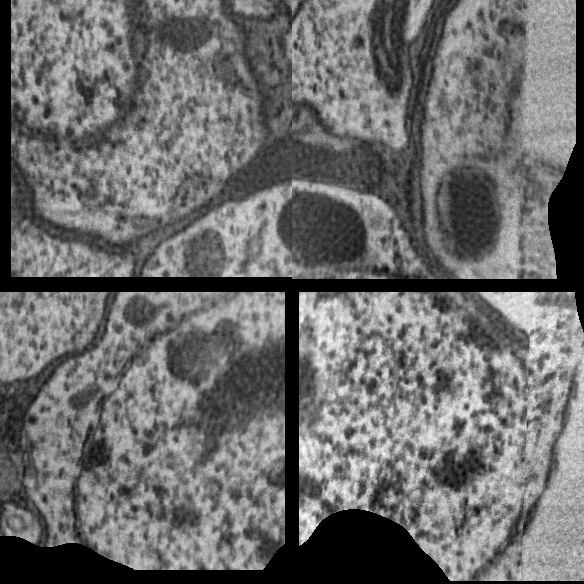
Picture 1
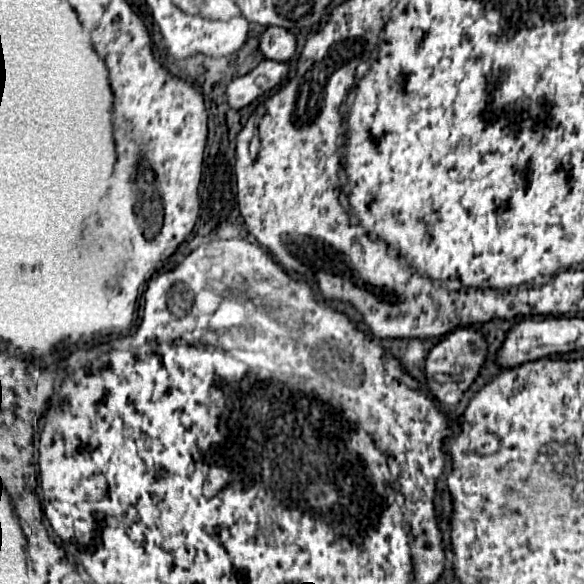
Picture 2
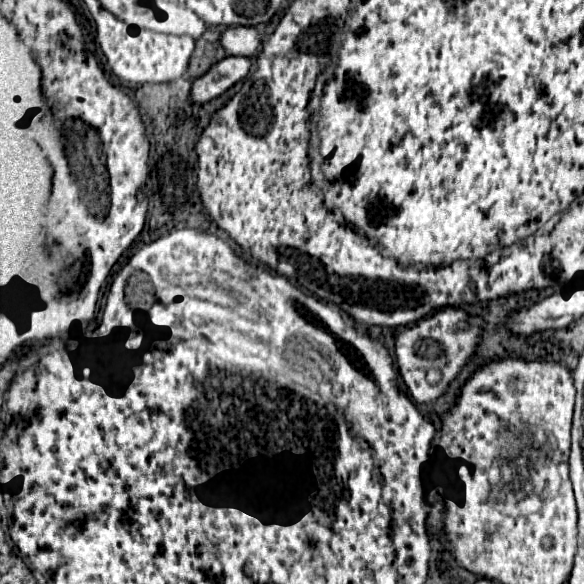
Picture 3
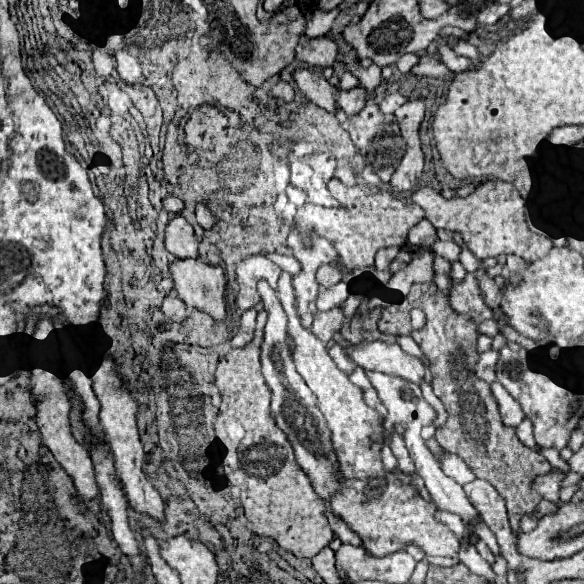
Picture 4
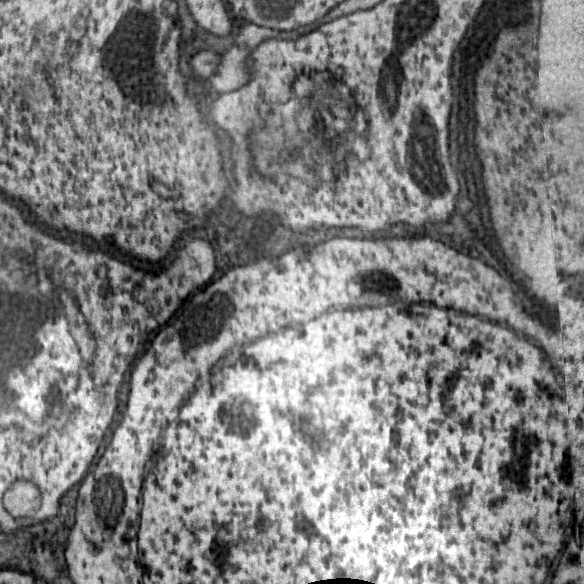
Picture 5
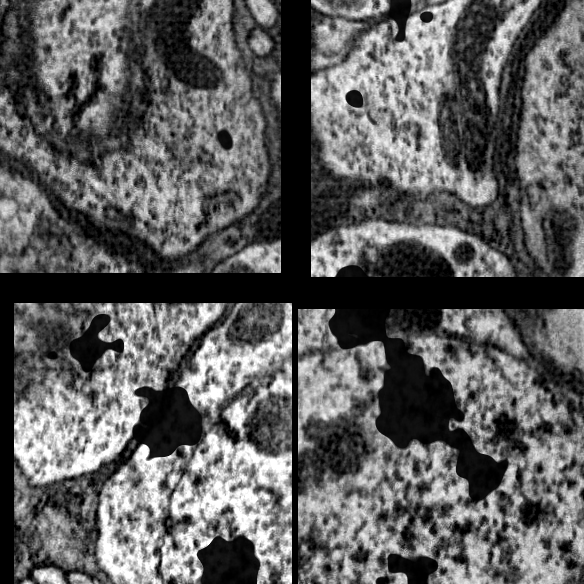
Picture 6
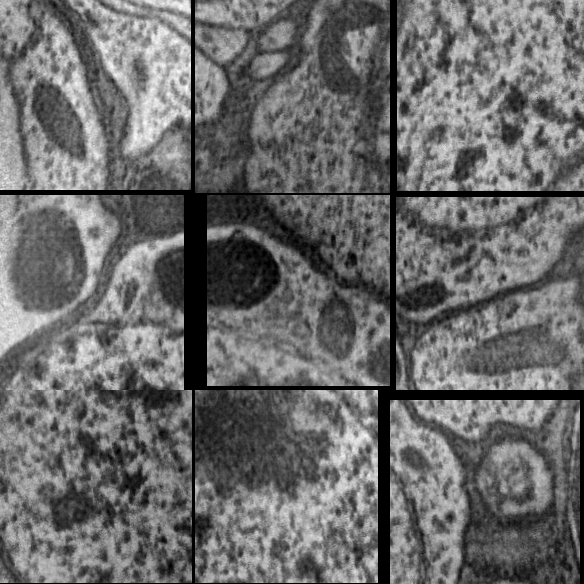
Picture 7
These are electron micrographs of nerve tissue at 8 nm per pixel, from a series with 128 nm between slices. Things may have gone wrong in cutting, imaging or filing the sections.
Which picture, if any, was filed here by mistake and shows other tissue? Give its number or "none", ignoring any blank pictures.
4

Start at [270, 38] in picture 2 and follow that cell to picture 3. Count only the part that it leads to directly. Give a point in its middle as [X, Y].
[243, 42]

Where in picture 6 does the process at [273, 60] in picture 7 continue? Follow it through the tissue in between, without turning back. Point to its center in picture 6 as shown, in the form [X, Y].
[261, 43]

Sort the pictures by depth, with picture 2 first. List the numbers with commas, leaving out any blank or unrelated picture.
2, 3, 7, 1, 6, 5

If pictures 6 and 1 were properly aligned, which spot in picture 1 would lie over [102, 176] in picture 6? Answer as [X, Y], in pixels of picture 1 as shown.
[69, 134]

